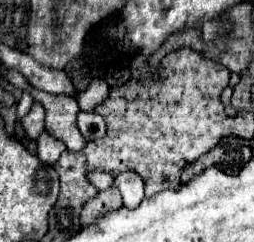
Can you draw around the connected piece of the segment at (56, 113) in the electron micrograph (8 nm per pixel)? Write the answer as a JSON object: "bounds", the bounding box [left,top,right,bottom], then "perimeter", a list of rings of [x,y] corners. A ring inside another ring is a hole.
{"bounds":[30,89,86,151],"perimeter":[[[40,89],[30,91],[36,101],[40,101],[46,109],[46,131],[64,141],[64,145],[70,151],[80,151],[86,143],[86,139],[80,135],[76,127],[76,115],[78,115],[78,103],[74,97],[68,95],[52,95],[44,93]]]}

